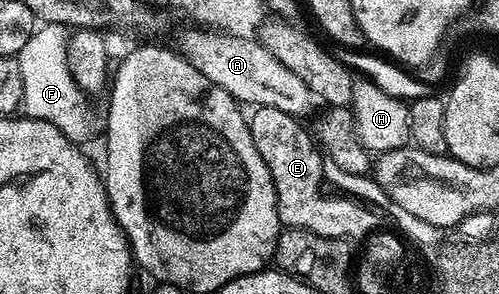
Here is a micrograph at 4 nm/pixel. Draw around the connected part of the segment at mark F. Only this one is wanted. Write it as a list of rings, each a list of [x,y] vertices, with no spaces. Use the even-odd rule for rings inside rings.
[[[59,23],[42,24],[29,37],[17,58],[23,73],[23,100],[28,116],[58,125],[63,133],[79,143],[94,133],[97,121],[89,111],[86,92],[70,67],[69,40],[68,28]]]

